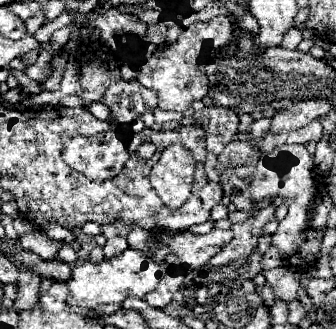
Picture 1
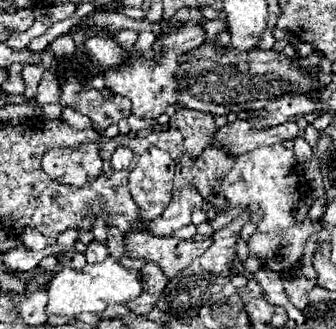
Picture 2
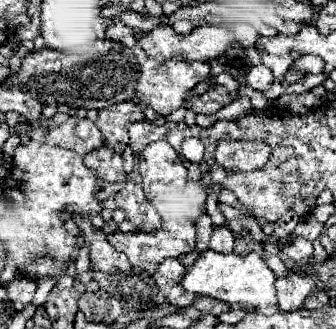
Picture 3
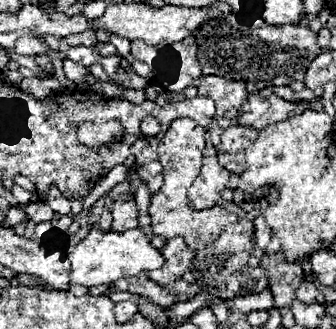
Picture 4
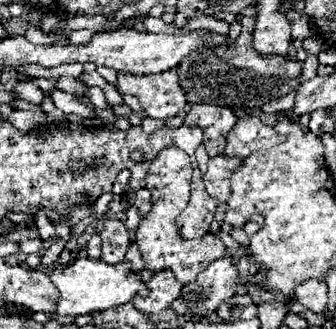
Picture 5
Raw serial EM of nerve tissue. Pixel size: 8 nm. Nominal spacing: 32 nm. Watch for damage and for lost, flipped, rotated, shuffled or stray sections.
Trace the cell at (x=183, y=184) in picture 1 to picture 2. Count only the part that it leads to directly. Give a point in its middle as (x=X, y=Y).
(x=151, y=184)

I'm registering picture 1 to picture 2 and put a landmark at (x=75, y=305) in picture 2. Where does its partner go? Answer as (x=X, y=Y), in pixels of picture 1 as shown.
(x=91, y=295)

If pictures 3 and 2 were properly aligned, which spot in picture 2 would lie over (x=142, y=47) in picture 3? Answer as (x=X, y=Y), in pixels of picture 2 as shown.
(x=166, y=53)

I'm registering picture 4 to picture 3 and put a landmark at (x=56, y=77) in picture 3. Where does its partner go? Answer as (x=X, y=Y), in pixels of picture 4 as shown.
(x=285, y=50)

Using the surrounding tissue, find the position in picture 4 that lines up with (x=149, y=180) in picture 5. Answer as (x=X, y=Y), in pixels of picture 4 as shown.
(x=160, y=151)

